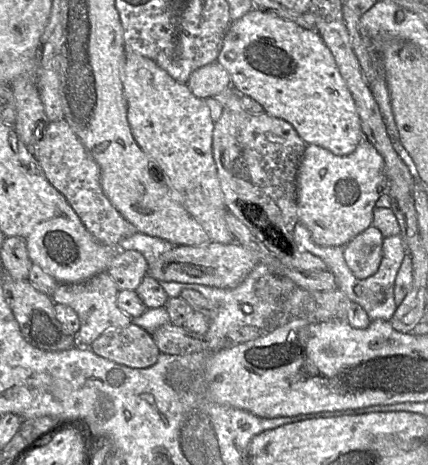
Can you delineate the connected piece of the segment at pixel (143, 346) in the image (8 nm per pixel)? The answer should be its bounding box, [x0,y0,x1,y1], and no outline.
[90,323,160,368]

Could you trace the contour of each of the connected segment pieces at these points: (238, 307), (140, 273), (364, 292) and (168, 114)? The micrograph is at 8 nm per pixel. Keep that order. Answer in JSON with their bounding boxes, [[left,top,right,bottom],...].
[[160,263,282,352],[107,250,148,290],[293,221,406,321],[121,51,234,243]]

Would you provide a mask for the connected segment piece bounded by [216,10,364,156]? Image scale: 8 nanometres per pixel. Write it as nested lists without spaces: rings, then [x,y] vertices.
[[[251,10],[228,27],[216,61],[228,72],[231,86],[240,95],[257,101],[265,113],[289,122],[306,144],[315,144],[337,156],[352,153],[364,133],[356,104],[335,59],[318,32],[277,15]]]

